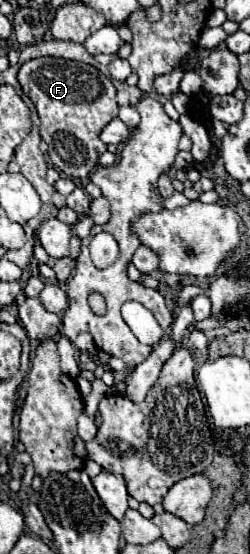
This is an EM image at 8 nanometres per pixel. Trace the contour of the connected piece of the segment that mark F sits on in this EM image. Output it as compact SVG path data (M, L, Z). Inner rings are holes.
M35 58L25 64L21 64L17 80L23 88L23 92L29 96L29 100L35 104L39 114L39 132L41 138L49 146L49 158L51 162L63 170L67 176L75 180L87 178L97 168L97 158L107 150L107 146L101 142L99 134L101 130L117 116L117 100L115 100L115 86L109 78L105 78L95 66L79 64L63 58Z

